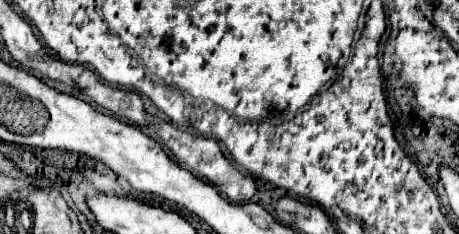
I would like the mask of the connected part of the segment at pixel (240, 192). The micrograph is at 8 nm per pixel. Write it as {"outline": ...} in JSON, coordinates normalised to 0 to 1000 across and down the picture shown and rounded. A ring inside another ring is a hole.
{"outline":[[[349,513],[349,547],[340,547],[340,564],[349,564],[353,607],[370,632],[370,650],[383,667],[388,692],[405,701],[418,735],[436,744],[440,761],[449,761],[475,821],[484,821],[501,863],[540,863],[553,829],[553,769],[545,769],[540,752],[523,744],[484,658],[475,607],[466,590],[444,590],[444,581],[423,581],[410,564],[388,556],[383,538],[375,538],[370,521]]]}

